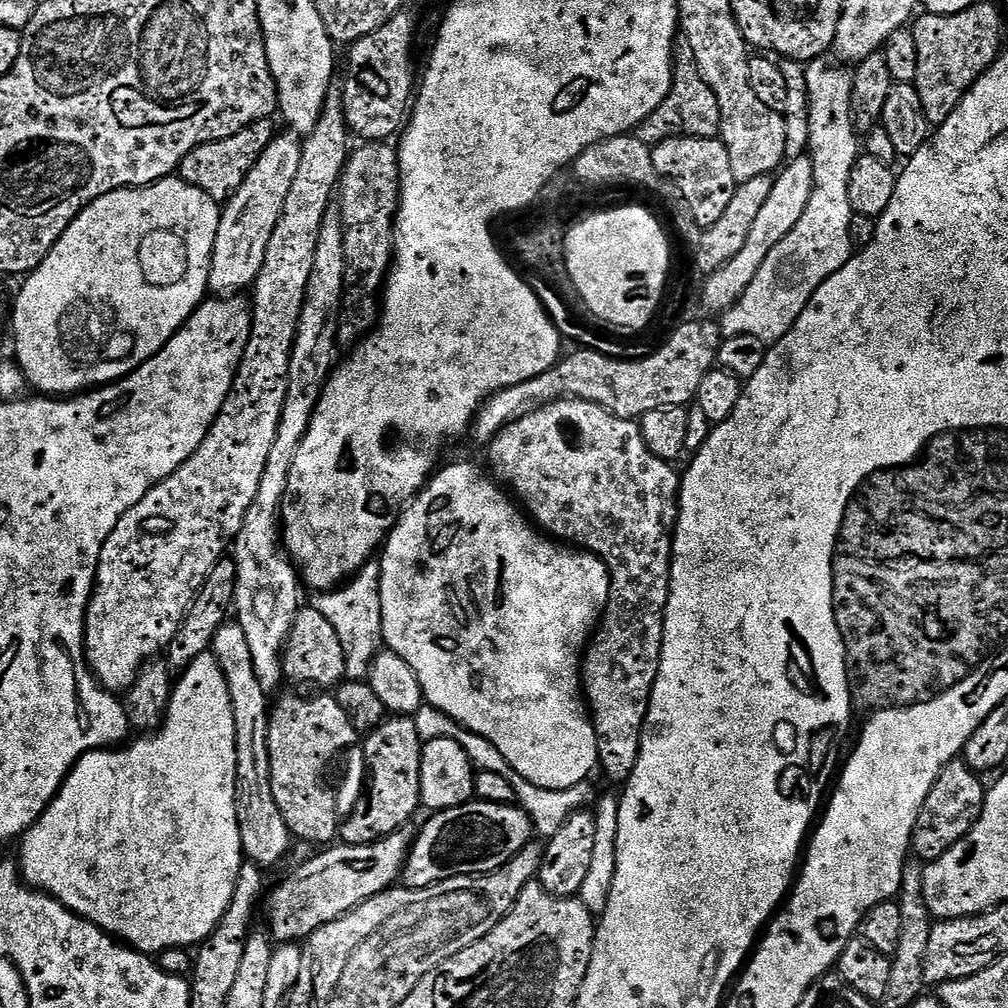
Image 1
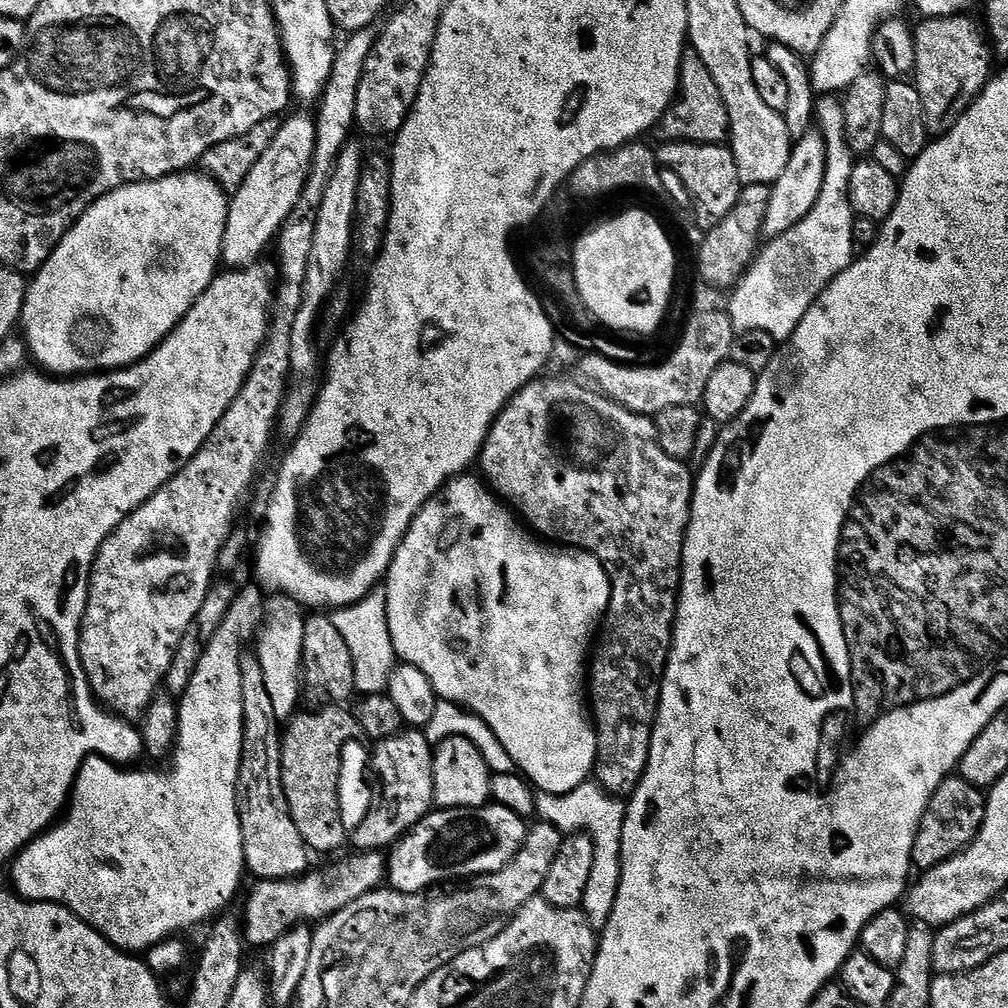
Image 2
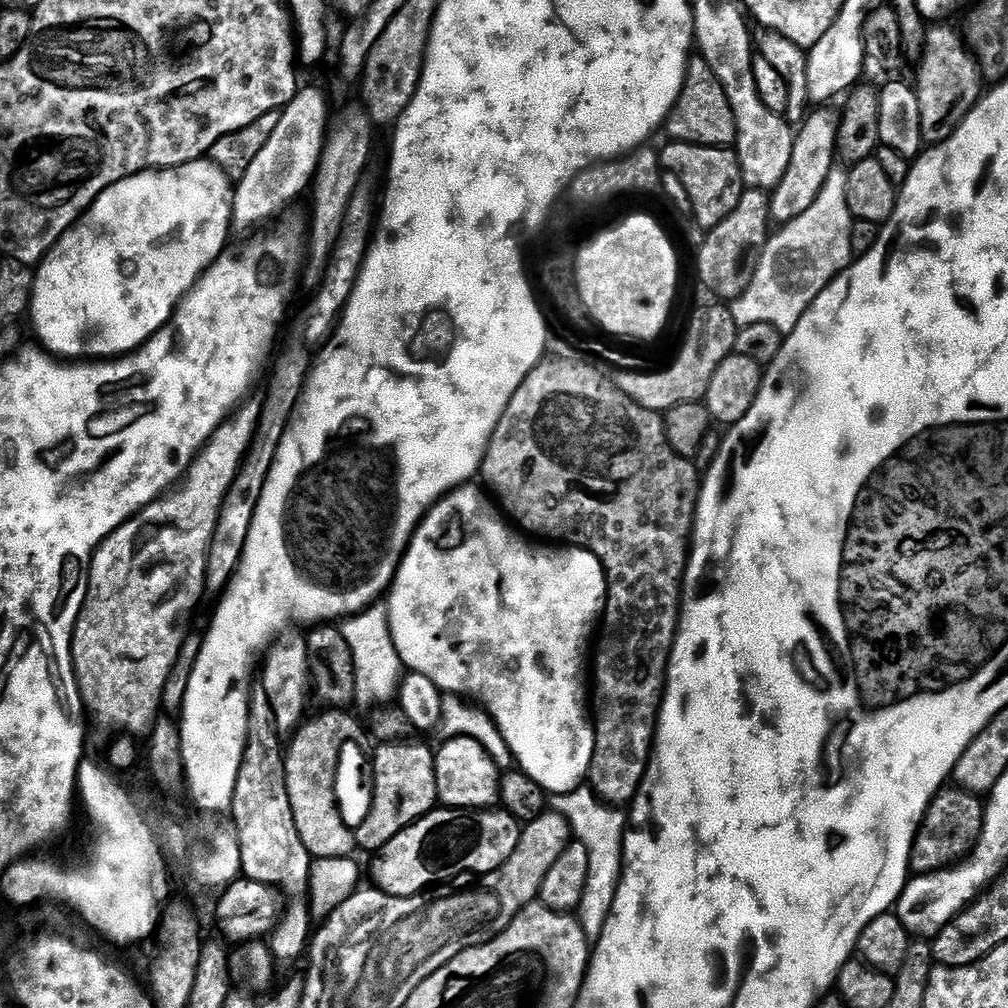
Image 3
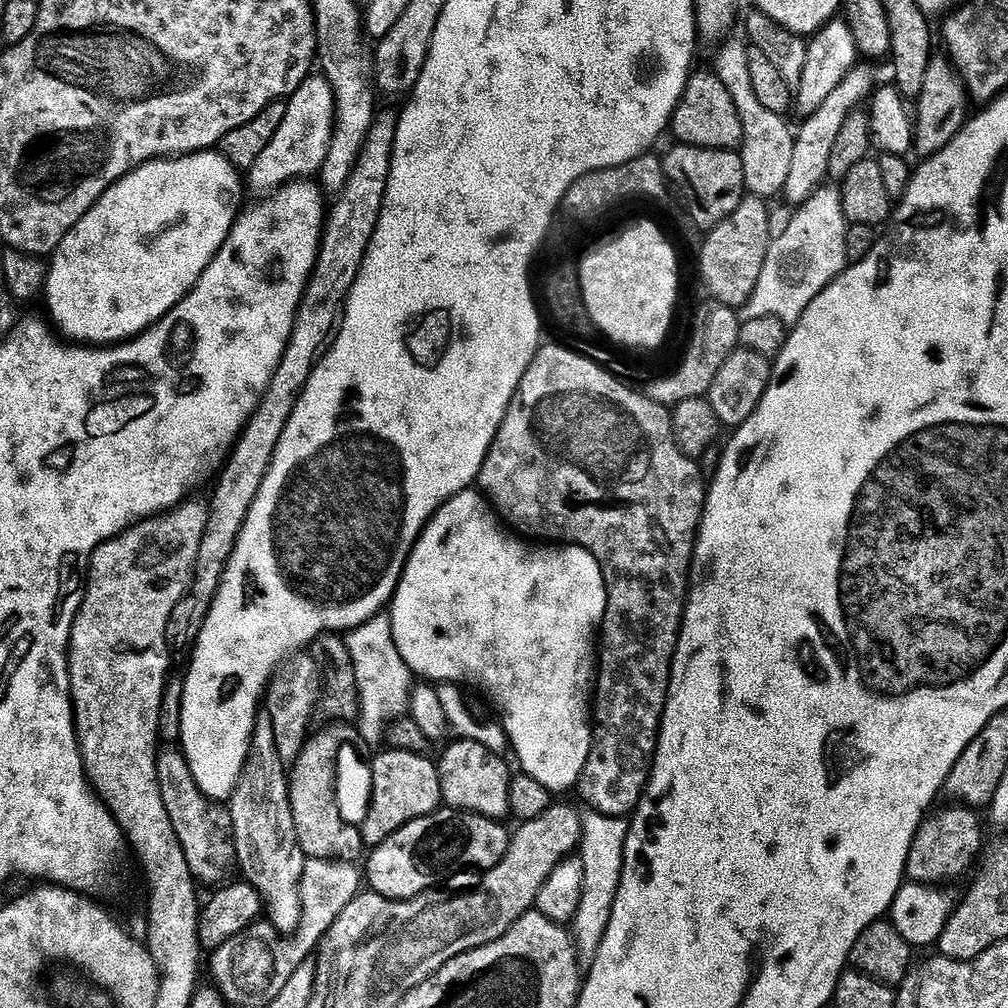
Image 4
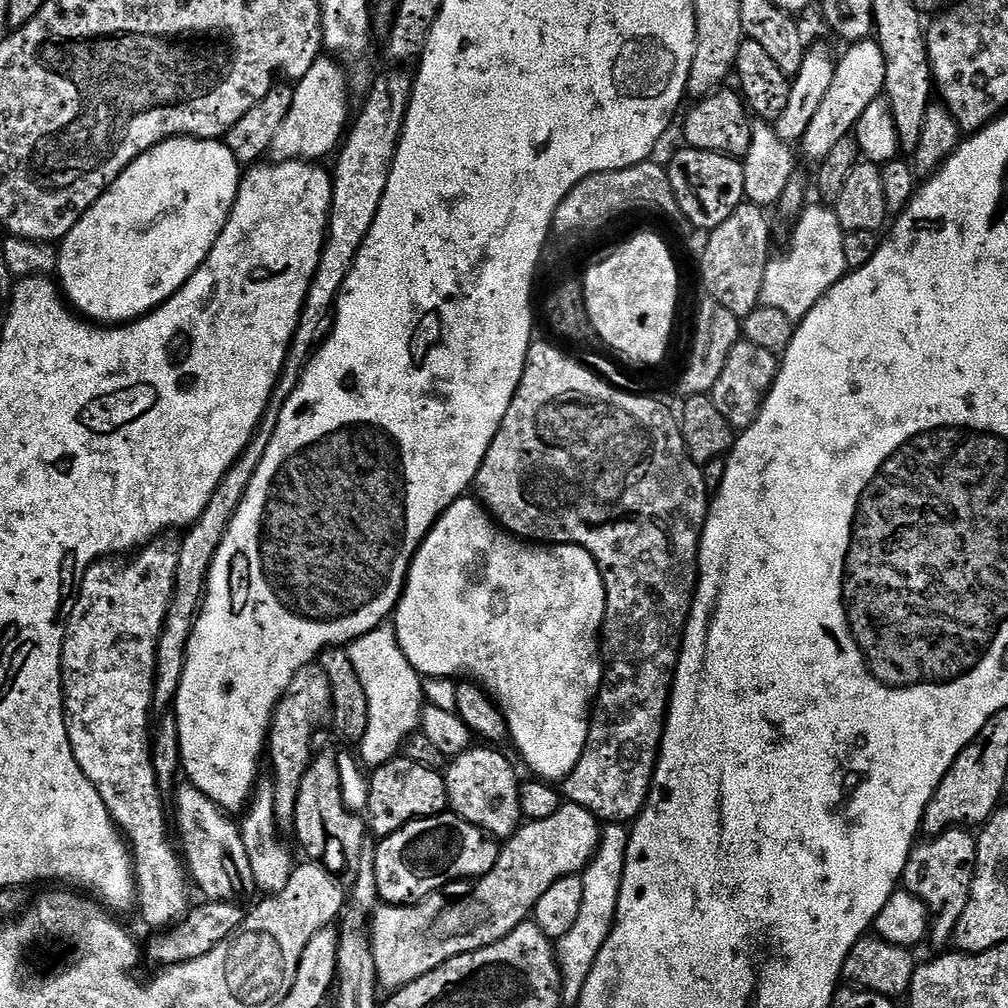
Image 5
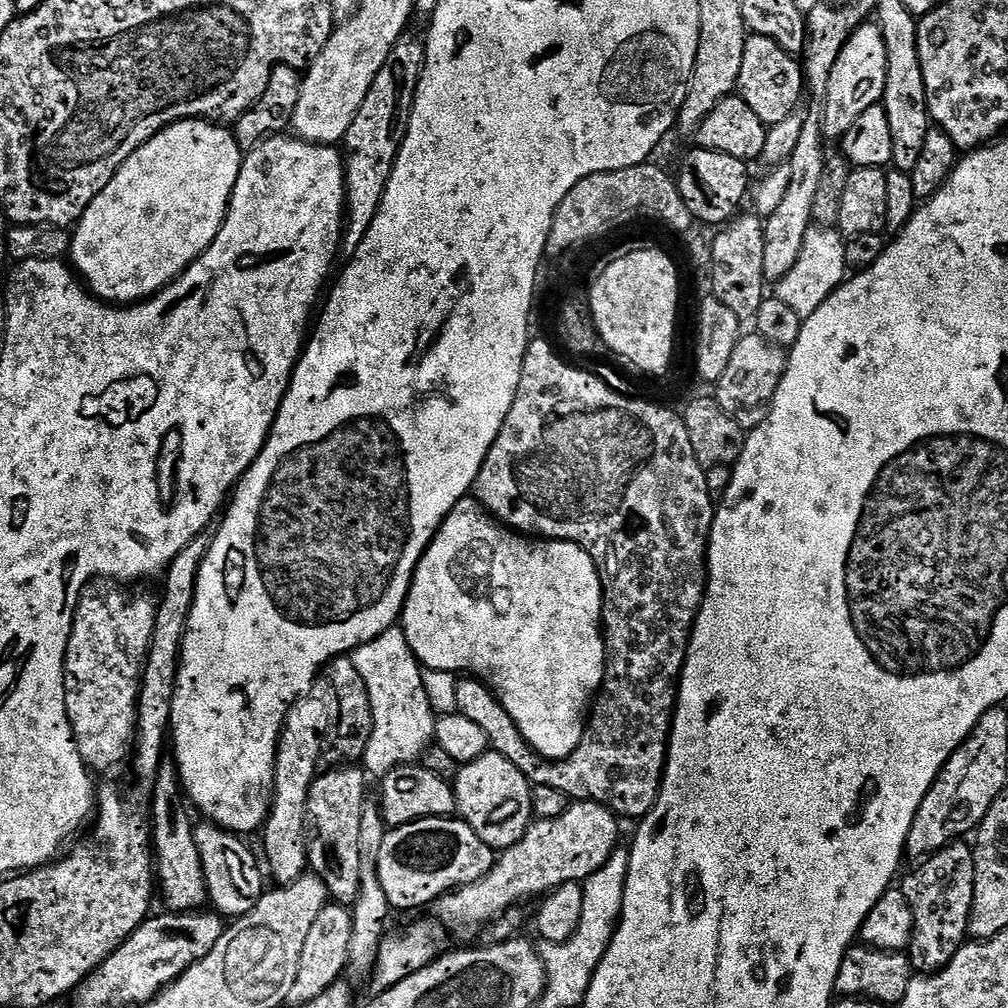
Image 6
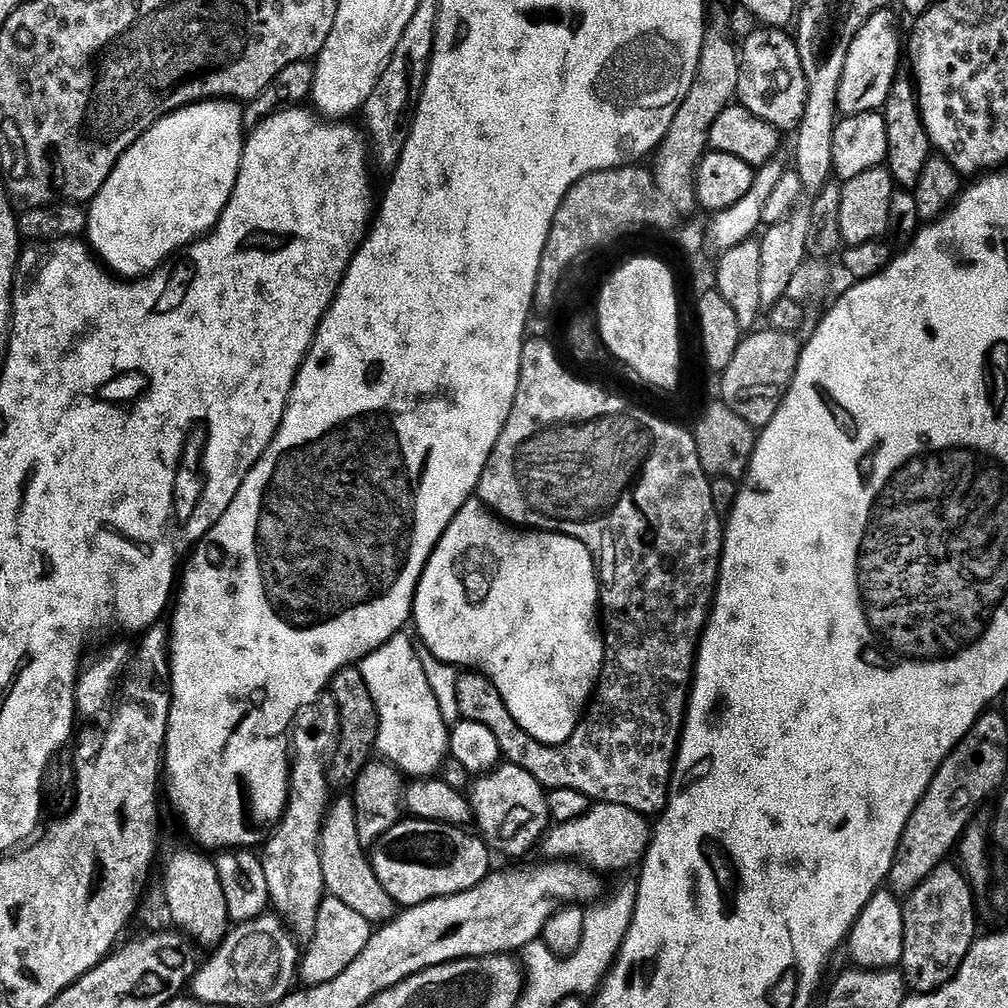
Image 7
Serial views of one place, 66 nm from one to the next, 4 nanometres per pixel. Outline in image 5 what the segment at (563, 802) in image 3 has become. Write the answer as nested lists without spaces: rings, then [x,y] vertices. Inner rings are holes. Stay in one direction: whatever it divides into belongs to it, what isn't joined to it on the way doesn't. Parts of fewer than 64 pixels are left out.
[[[609,823],[603,829],[600,848],[596,852],[582,875],[582,910],[578,910],[578,922],[574,922],[574,930],[566,934],[558,941],[558,959],[560,962],[560,977],[562,979],[562,1000],[565,1005],[579,1005],[580,995],[586,986],[586,978],[590,978],[590,970],[606,942],[606,938],[612,933],[612,927],[616,924],[616,911],[618,910],[618,898],[622,890],[622,878],[624,877],[624,867],[626,866],[626,854],[628,853],[629,829],[622,824]]]

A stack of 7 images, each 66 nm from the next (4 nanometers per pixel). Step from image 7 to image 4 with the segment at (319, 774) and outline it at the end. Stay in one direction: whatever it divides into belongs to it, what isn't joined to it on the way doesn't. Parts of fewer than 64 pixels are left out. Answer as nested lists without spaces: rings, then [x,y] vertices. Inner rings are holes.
[[[311,654],[293,655],[273,676],[266,693],[266,710],[270,714],[270,722],[274,722],[274,743],[278,745],[278,755],[282,757],[284,765],[295,765],[297,758],[299,758],[300,752],[310,735],[310,729],[313,727],[313,725],[311,726],[312,715],[317,715],[321,695],[320,671]]]

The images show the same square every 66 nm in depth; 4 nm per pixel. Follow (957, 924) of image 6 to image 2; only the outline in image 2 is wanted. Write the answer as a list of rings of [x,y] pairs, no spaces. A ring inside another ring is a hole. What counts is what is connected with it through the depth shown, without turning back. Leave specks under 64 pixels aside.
[[[958,774],[949,775],[930,798],[920,819],[912,847],[912,863],[920,870],[936,868],[952,856],[957,856],[971,844],[984,824],[986,796],[979,788],[966,782]]]

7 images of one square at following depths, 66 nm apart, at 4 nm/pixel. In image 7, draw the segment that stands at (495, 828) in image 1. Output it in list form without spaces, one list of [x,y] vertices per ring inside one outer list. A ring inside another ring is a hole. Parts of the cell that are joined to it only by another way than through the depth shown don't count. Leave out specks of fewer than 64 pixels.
[[[404,818],[376,841],[370,852],[370,863],[378,882],[382,882],[397,905],[411,906],[478,886],[493,867],[488,852],[489,845],[463,827]]]

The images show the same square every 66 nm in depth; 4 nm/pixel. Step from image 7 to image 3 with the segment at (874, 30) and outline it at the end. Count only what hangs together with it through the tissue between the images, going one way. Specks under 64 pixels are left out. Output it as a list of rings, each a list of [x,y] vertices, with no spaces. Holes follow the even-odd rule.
[[[816,110],[812,116],[799,125],[794,136],[794,150],[790,154],[790,166],[786,166],[786,174],[782,174],[782,182],[771,193],[770,203],[772,206],[772,220],[787,222],[798,218],[818,198],[826,178],[834,171],[836,161],[835,136],[839,128],[837,113],[822,112],[826,110]]]

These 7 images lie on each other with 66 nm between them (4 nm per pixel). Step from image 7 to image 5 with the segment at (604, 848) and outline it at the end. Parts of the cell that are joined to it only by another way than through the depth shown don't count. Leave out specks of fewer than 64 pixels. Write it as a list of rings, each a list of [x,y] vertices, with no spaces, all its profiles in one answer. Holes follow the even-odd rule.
[[[561,803],[560,809],[550,814],[550,818],[521,823],[520,829],[503,841],[498,862],[485,876],[479,877],[480,892],[472,888],[468,892],[472,897],[468,904],[461,904],[456,900],[460,908],[456,908],[452,903],[452,912],[448,912],[448,916],[444,916],[444,920],[440,920],[440,924],[436,924],[436,928],[432,928],[428,936],[424,936],[424,940],[416,940],[416,944],[412,944],[413,904],[396,906],[396,918],[394,906],[377,907],[370,921],[370,939],[379,987],[383,991],[385,988],[385,993],[394,993],[407,984],[413,984],[418,978],[430,974],[450,958],[476,952],[479,948],[485,948],[506,938],[519,924],[525,923],[533,915],[538,898],[542,898],[542,894],[546,894],[546,890],[550,890],[550,886],[554,886],[558,878],[583,873],[589,862],[596,857],[601,839],[601,821],[593,812],[577,804]]]

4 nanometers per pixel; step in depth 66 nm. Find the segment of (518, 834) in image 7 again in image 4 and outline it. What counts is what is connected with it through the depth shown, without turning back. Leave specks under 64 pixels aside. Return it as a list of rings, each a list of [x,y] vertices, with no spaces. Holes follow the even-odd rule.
[[[476,738],[456,739],[447,745],[449,748],[438,759],[441,801],[461,812],[475,812],[477,816],[503,821],[509,815],[510,782],[513,777],[513,773],[508,772],[505,757],[492,753]]]

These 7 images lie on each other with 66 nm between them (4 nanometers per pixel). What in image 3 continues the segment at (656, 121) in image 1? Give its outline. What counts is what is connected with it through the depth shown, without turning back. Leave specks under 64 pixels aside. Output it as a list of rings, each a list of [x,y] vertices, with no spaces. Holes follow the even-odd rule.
[[[699,54],[693,55],[688,61],[688,71],[684,73],[684,85],[666,121],[666,132],[667,128],[672,135],[669,137],[681,144],[727,148],[736,143],[734,110],[730,110],[726,90],[722,90],[722,82],[718,82],[704,57]]]

